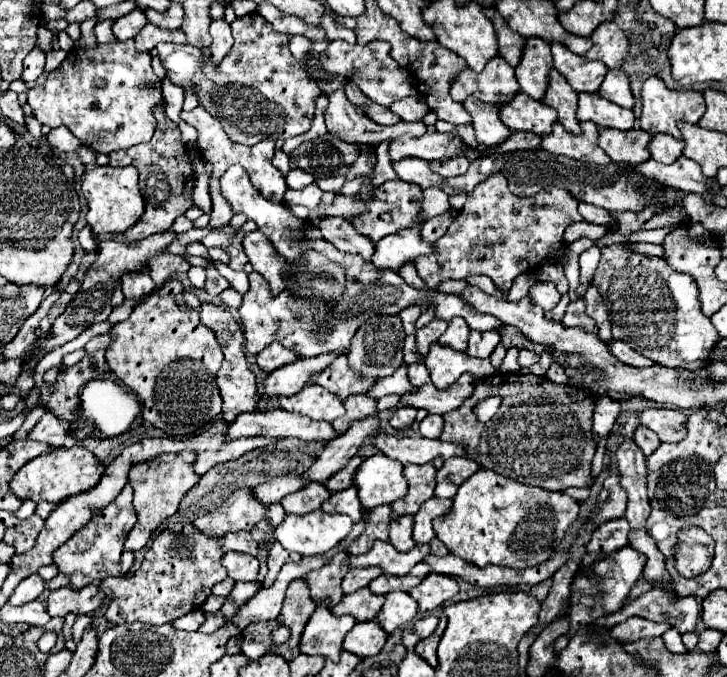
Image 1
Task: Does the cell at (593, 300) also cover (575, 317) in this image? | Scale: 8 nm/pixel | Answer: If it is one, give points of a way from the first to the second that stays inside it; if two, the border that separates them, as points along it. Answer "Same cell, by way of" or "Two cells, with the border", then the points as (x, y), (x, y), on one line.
Two cells, with the border (583, 299), (585, 301), (586, 315), (588, 315), (589, 318), (592, 318), (593, 322), (596, 322), (596, 325), (599, 329), (598, 334)

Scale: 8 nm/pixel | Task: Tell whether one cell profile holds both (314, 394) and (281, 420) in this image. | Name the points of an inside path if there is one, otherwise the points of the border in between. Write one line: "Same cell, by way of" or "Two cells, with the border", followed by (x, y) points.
Two cells, with the border (278, 406), (282, 409), (285, 409), (286, 411), (289, 411), (290, 413), (309, 417), (314, 421), (325, 421), (332, 424)

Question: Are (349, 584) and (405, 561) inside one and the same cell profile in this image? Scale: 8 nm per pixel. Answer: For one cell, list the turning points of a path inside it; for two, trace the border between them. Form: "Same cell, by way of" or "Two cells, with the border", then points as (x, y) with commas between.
Two cells, with the border (349, 568), (364, 568), (376, 566), (380, 567), (380, 569), (383, 572)

